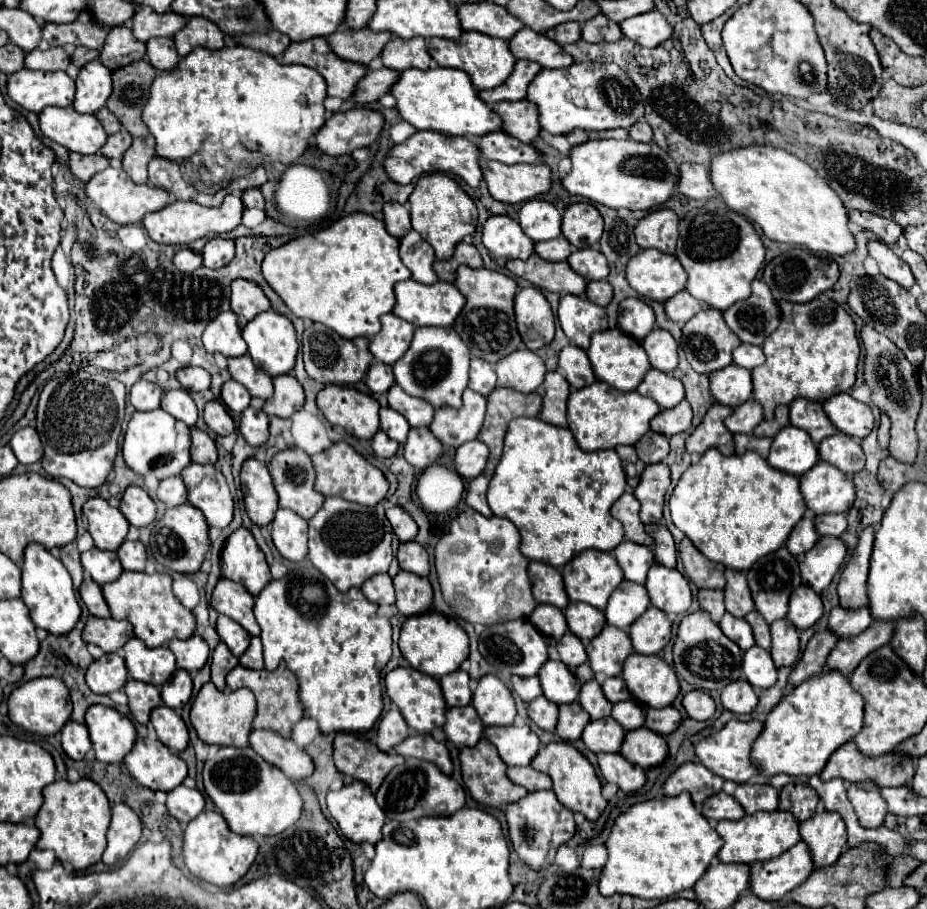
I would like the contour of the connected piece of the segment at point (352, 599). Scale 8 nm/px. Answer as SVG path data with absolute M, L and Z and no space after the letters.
M313 566L309 568L303 568L299 572L289 572L285 578L281 580L271 580L263 590L261 594L255 597L254 604L254 616L257 618L257 624L261 626L261 642L263 645L263 658L265 658L265 670L273 672L281 660L287 662L289 670L295 672L297 680L299 680L299 700L303 704L303 710L309 718L313 718L317 724L319 724L319 730L323 734L331 734L331 732L367 732L375 726L375 722L379 720L381 712L383 712L383 688L381 688L381 670L385 668L385 664L389 662L391 658L391 622L381 616L377 612L377 604L369 602L363 592L359 588L353 588L349 592L345 592L341 596L341 592L319 572L315 570Z

